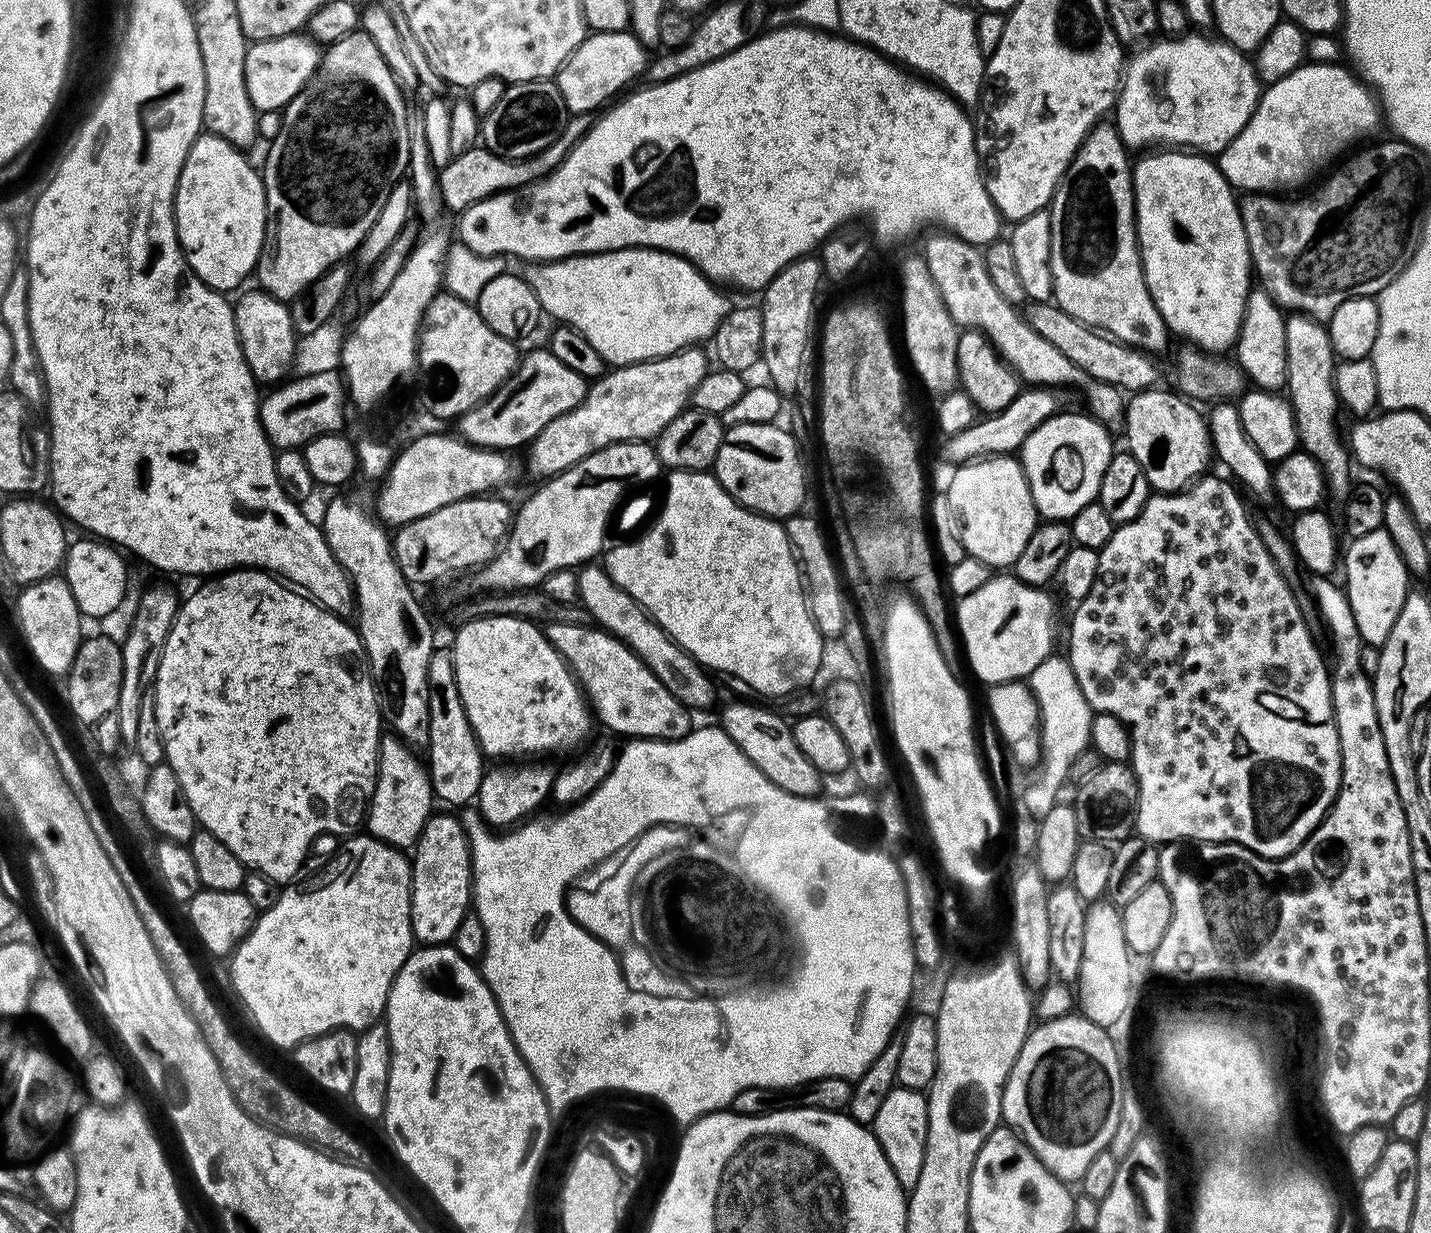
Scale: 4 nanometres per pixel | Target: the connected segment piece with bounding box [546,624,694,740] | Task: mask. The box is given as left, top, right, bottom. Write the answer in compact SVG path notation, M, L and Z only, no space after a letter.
M552 624L546 628L548 640L564 657L572 669L594 716L612 732L621 732L624 738L646 740L681 740L693 731L693 713L684 703L648 669L621 640L601 630L587 628L584 624Z

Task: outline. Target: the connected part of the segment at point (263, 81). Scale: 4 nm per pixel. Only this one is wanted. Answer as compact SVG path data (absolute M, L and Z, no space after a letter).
M304 34L249 43L244 69L246 90L250 94L252 104L261 112L283 109L284 105L292 101L306 87L309 80L317 75L321 59L321 49Z

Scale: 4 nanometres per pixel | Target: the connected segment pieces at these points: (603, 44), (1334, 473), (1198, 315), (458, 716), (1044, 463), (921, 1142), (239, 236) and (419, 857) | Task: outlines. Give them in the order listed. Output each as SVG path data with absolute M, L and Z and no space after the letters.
M592 32L572 51L564 67L555 77L556 85L569 113L597 111L599 104L607 105L615 92L623 93L628 83L646 68L646 55L640 40L627 32Z
M1289 315L1284 321L1284 333L1288 359L1286 388L1287 391L1292 391L1290 403L1296 418L1299 447L1310 453L1324 471L1327 495L1331 499L1333 496L1337 502L1343 502L1352 493L1354 481L1352 481L1353 457L1350 455L1345 437L1344 440L1340 437L1340 428L1336 425L1336 415L1342 412L1340 397L1336 394L1337 354L1332 349L1327 327L1311 316Z
M1156 150L1141 156L1132 170L1132 191L1136 193L1136 242L1144 285L1169 333L1185 336L1185 341L1205 353L1224 354L1240 335L1244 304L1250 295L1248 275L1254 272L1237 193L1207 155L1192 150Z
M437 647L430 658L430 666L428 667L428 743L426 745L428 751L428 760L426 756L426 767L429 776L432 777L432 790L437 801L445 800L448 804L468 804L477 799L480 795L480 783L486 771L486 757L480 750L480 743L476 740L475 734L472 733L470 722L466 718L466 710L462 706L462 698L458 694L458 686L456 685L456 675L454 674L454 662L452 661L452 653L447 647Z
M1061 411L1052 416L1038 430L1026 438L1026 442L1020 447L1018 459L1024 468L1024 476L1030 486L1032 501L1036 504L1036 511L1045 521L1068 522L1082 510L1082 506L1093 503L1099 497L1102 486L1102 474L1106 474L1106 466L1114 455L1109 429L1105 428L1099 420L1091 415L1079 416L1076 412Z
M895 1087L886 1094L886 1102L878 1110L878 1118L870 1125L876 1140L882 1146L882 1154L886 1154L886 1162L890 1162L890 1170L894 1170L894 1178L898 1178L900 1187L910 1190L922 1174L922 1164L926 1158L926 1142L928 1138L928 1098L923 1091L914 1088Z
M205 131L197 136L188 152L186 162L176 183L176 233L180 248L184 252L187 267L209 288L228 294L244 279L256 271L256 263L264 248L264 237L269 231L268 196L264 192L264 177L248 165L243 151L235 148L226 138L218 138L213 132Z
M433 814L428 817L422 834L410 856L412 862L413 937L424 946L444 946L455 941L462 918L469 915L472 894L472 846L459 819Z

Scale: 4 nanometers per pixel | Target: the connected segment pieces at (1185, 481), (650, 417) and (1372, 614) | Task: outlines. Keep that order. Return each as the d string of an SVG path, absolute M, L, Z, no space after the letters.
M1145 390L1135 393L1127 401L1124 409L1124 423L1122 432L1128 435L1127 451L1142 466L1149 485L1157 493L1178 492L1193 483L1197 478L1205 475L1204 467L1208 464L1208 456L1213 455L1212 438L1208 435L1208 426L1205 417L1183 395L1172 392L1156 392L1157 390Z
M693 346L676 353L675 356L643 360L641 364L626 364L605 371L604 375L589 387L588 395L577 408L550 422L550 426L543 428L531 444L527 445L529 470L540 476L539 478L551 478L574 466L582 458L621 440L648 442L659 436L662 430L666 430L666 426L670 426L670 422L674 422L674 418L678 418L680 412L689 407L692 391L710 371L708 360L700 351L699 347Z
M1383 528L1374 534L1362 534L1362 538L1349 543L1348 553L1342 556L1342 572L1350 610L1358 626L1358 634L1365 645L1379 646L1386 642L1402 606L1410 591L1410 573L1402 562L1390 534Z

